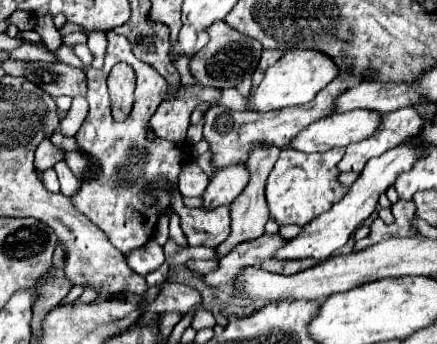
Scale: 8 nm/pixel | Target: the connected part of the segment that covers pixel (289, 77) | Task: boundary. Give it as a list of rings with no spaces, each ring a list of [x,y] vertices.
[[[289,49],[275,65],[271,65],[265,71],[265,77],[259,83],[259,87],[247,95],[249,111],[265,113],[265,111],[283,109],[289,105],[305,105],[327,83],[331,83],[333,77],[337,77],[337,65],[333,63],[331,57],[327,57],[319,51],[313,51],[313,49]]]

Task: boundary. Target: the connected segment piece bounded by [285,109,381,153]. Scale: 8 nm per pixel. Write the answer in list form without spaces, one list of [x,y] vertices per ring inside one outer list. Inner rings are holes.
[[[355,109],[341,115],[327,115],[311,123],[299,135],[295,135],[295,139],[291,139],[285,145],[285,149],[315,153],[315,151],[327,151],[331,147],[347,147],[349,143],[367,139],[375,131],[379,119],[381,119],[379,113],[365,109]]]

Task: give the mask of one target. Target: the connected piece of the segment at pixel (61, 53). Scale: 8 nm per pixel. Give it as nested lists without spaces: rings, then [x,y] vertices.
[[[61,45],[61,47],[59,47],[59,51],[55,51],[55,55],[59,57],[59,61],[63,61],[63,63],[67,63],[67,65],[71,65],[71,67],[79,67],[79,69],[87,71],[87,67],[81,63],[81,59],[73,53],[73,49],[71,49],[71,47]]]

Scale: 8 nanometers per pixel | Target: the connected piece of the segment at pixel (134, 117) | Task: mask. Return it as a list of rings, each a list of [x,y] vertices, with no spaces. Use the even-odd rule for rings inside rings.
[[[107,33],[107,51],[105,51],[105,67],[101,71],[89,69],[87,71],[87,101],[89,101],[89,113],[83,121],[83,127],[77,133],[77,143],[81,151],[91,155],[95,161],[95,173],[91,179],[85,179],[79,193],[71,197],[73,205],[89,217],[97,227],[111,239],[111,245],[117,247],[121,253],[129,253],[131,249],[143,247],[155,233],[159,215],[163,207],[169,205],[171,195],[165,191],[153,191],[157,197],[157,205],[147,207],[141,197],[147,193],[143,189],[145,183],[163,177],[169,181],[177,181],[177,175],[189,159],[189,151],[179,145],[165,139],[147,141],[147,125],[151,115],[161,103],[161,93],[167,89],[167,81],[155,73],[149,65],[143,65],[133,53],[131,45],[123,35]],[[125,61],[135,71],[135,101],[129,117],[125,121],[115,121],[111,115],[111,101],[107,93],[107,77],[113,69],[113,65]]]

